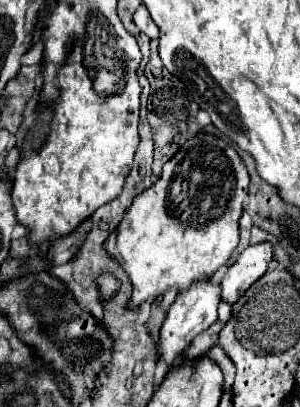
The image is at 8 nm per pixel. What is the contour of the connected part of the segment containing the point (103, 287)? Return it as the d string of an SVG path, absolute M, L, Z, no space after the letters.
M101 272L97 278L97 292L99 292L101 300L113 298L119 292L119 286L121 286L121 282L109 272Z

